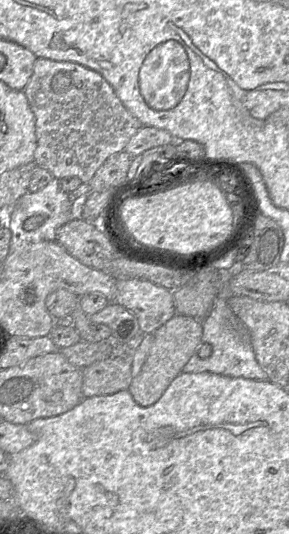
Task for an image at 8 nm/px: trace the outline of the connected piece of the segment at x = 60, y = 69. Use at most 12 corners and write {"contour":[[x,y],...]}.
{"contour":[[37,58],[35,162],[91,181],[142,127],[103,76]]}

